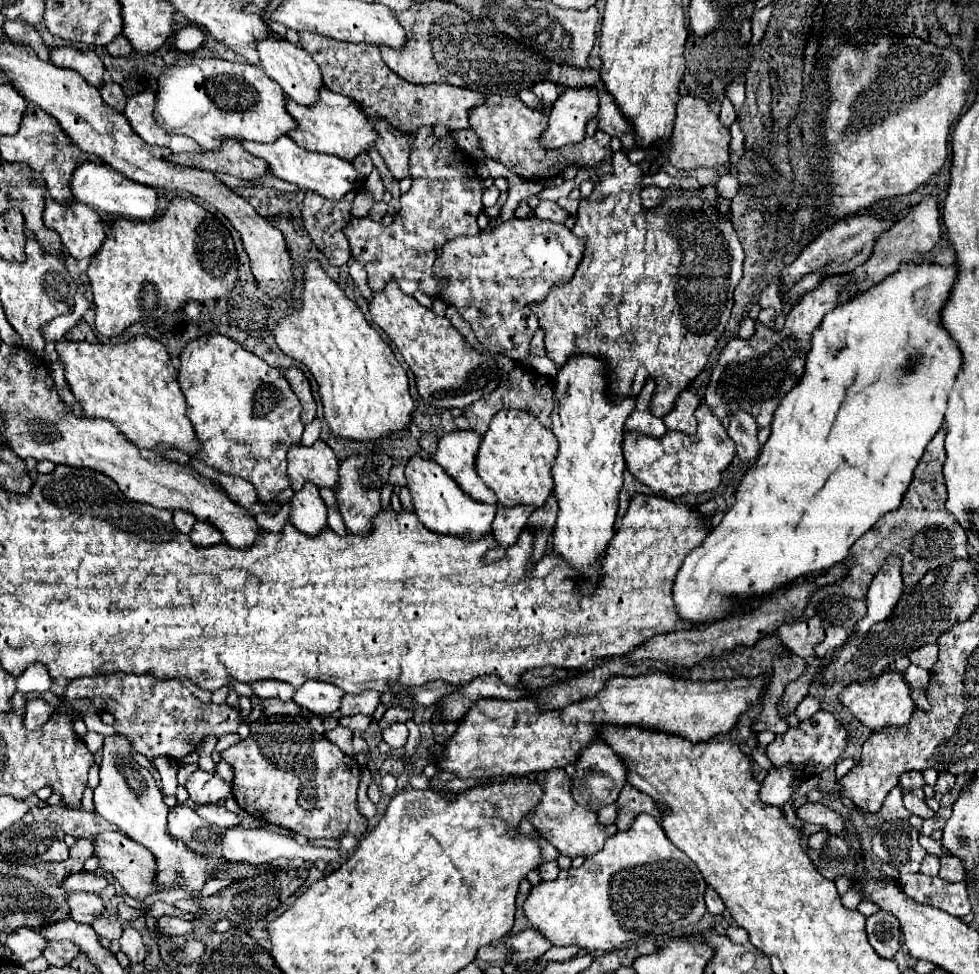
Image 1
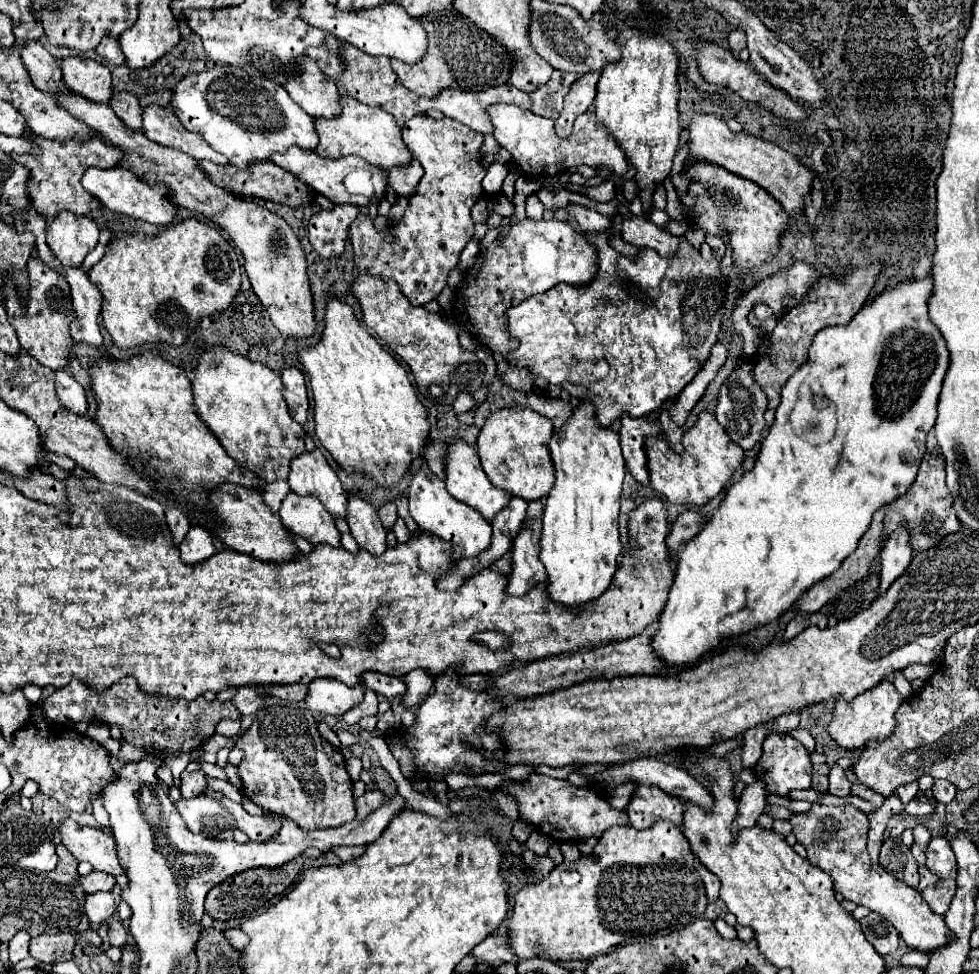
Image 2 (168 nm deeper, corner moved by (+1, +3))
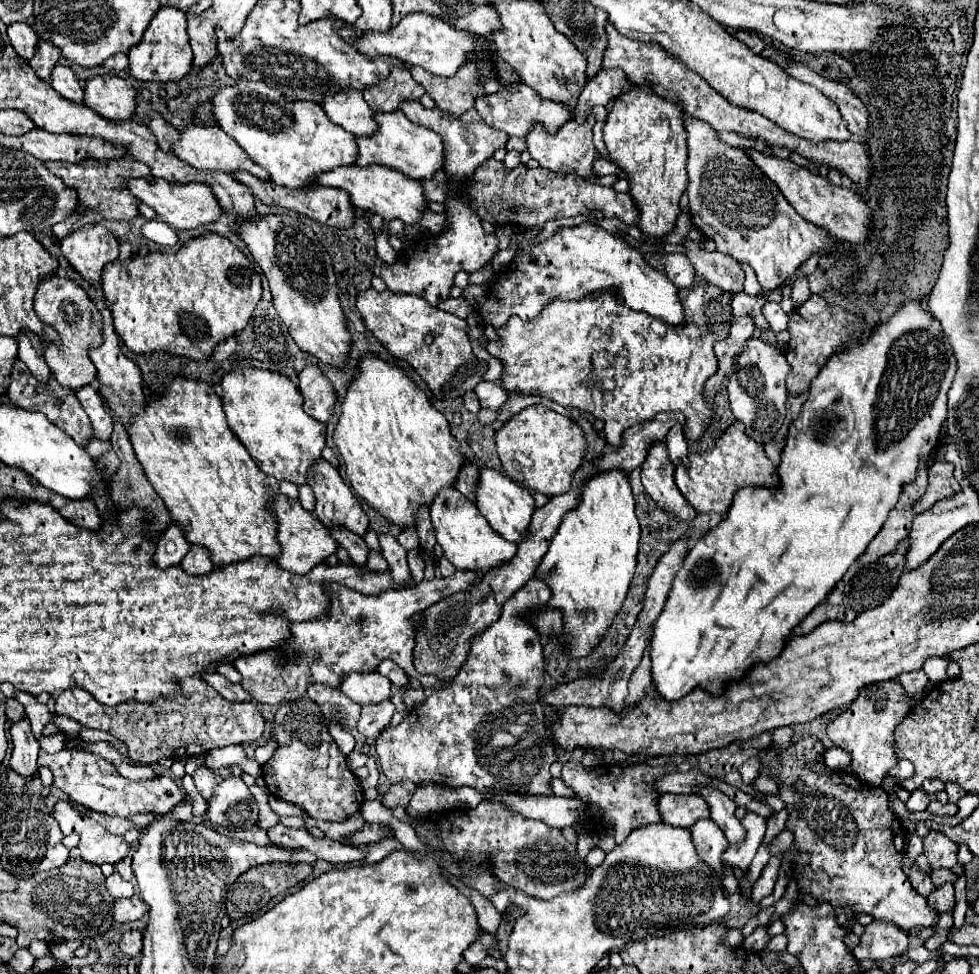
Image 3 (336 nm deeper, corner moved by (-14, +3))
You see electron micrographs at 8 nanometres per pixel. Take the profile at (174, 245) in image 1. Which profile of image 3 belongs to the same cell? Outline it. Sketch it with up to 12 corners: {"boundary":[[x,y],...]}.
{"boundary":[[205,233],[103,269],[131,351],[207,359],[261,299]]}

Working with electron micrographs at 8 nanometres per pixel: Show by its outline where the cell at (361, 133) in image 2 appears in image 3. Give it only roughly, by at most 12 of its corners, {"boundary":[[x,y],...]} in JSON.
{"boundary":[[403,111],[377,113],[357,165],[411,179],[443,167],[441,137]]}

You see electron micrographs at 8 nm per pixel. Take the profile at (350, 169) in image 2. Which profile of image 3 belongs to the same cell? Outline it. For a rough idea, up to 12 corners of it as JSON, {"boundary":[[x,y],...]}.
{"boundary":[[347,165],[319,183],[383,219],[421,219],[421,183],[383,165]]}

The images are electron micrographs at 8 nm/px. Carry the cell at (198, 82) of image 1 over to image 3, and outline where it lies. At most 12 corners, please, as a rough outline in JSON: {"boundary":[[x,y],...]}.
{"boundary":[[265,81],[211,97],[215,123],[289,189],[353,165],[319,103]]}

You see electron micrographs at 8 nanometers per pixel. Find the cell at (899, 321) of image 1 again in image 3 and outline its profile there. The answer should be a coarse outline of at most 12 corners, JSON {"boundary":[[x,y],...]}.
{"boundary":[[923,301],[835,353],[777,487],[687,553],[667,701],[773,661],[931,461],[957,361]]}

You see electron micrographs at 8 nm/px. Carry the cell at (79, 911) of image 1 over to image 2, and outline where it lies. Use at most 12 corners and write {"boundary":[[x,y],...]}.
{"boundary":[[112,893],[86,897],[86,915],[100,925],[116,913]]}

